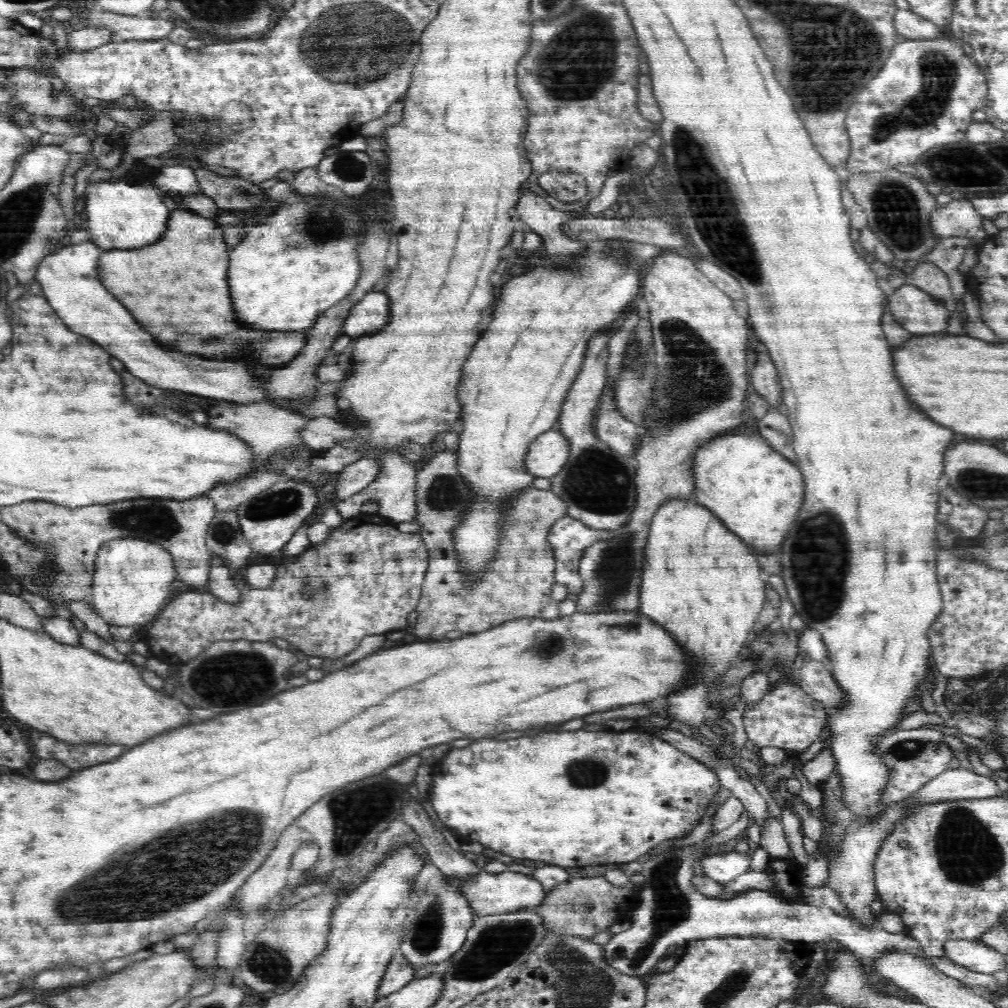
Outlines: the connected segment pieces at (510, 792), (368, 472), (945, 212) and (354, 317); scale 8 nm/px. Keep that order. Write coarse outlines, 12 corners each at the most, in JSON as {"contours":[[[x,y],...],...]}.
{"contours":[[[646,732],[446,754],[468,842],[565,866],[686,836],[718,775]],[[362,457],[340,470],[336,500],[354,498],[380,472],[380,459]],[[952,201],[930,213],[936,239],[964,237],[976,248],[988,237],[972,202]],[[366,294],[344,319],[343,334],[366,336],[390,320],[390,300]]]}

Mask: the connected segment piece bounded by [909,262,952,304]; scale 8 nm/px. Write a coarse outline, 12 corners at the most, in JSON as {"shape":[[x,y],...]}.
{"shape":[[920,263],[909,283],[950,304],[948,276],[932,263]]}

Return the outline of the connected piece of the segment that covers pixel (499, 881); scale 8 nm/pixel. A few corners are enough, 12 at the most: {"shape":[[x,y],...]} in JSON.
{"shape":[[482,869],[460,884],[475,917],[528,911],[547,896],[533,876]]}

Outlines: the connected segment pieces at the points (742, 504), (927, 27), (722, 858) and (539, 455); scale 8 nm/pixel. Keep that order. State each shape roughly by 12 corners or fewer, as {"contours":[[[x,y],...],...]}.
{"contours":[[[765,438],[698,452],[692,500],[750,548],[780,546],[802,502],[798,466]],[[898,8],[893,23],[906,39],[944,36],[942,28],[912,10]],[[713,850],[699,863],[725,885],[750,869],[749,854]],[[555,427],[530,444],[525,467],[550,479],[563,470],[569,440]]]}

